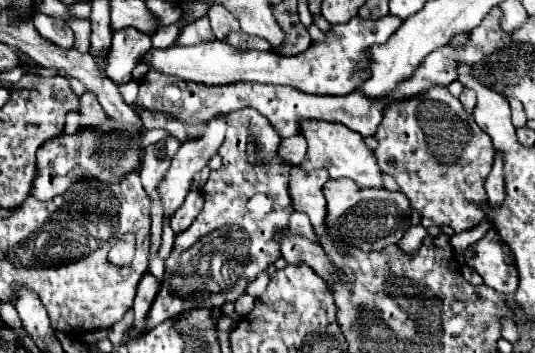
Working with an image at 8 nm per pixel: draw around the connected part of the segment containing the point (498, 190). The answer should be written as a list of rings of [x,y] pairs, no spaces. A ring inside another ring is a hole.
[[[497,152],[494,157],[494,163],[488,178],[486,178],[486,194],[490,200],[490,206],[500,206],[504,198],[504,178],[502,178],[503,160],[502,154]]]

